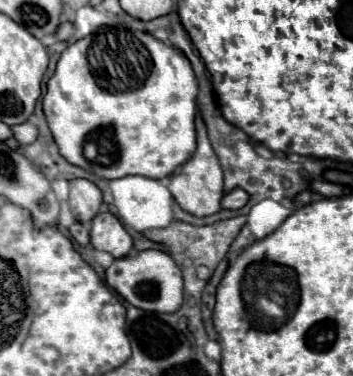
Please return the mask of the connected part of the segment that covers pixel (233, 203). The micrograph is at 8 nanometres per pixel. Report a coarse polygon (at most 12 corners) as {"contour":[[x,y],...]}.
{"contour":[[233,189],[223,197],[225,209],[241,209],[247,201],[243,189]]}

